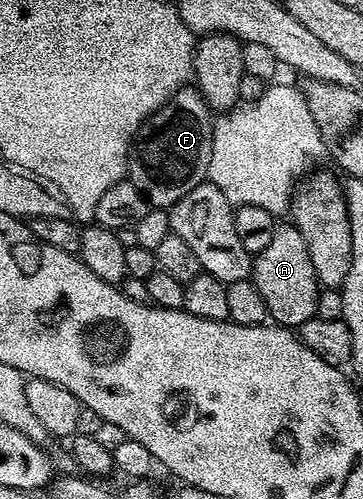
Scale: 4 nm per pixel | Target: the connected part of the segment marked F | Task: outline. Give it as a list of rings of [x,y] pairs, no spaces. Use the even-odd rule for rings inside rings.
[[[186,85],[145,120],[129,152],[128,182],[145,194],[150,208],[168,209],[195,185],[206,182],[213,156],[211,112],[196,86]]]

